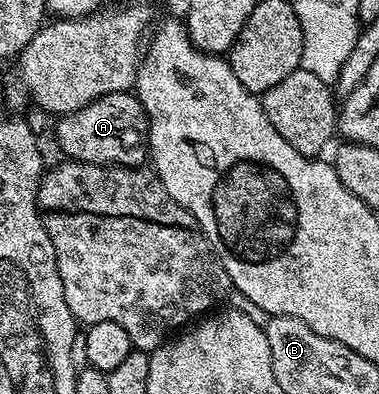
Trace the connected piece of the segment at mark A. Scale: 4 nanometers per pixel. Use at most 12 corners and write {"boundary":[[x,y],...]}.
{"boundary":[[133,91],[56,120],[62,156],[137,169],[149,118]]}

